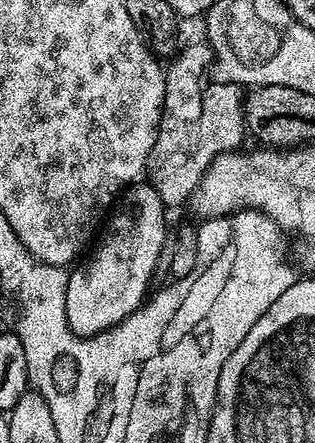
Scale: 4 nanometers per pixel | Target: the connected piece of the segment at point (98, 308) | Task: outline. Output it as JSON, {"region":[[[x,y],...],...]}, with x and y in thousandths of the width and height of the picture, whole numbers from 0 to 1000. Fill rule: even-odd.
{"region":[[[470,415],[416,418],[384,440],[381,463],[346,485],[311,567],[251,619],[225,616],[216,632],[210,720],[251,763],[349,745],[451,698],[527,555],[527,483],[533,467],[508,451],[495,424]]]}

